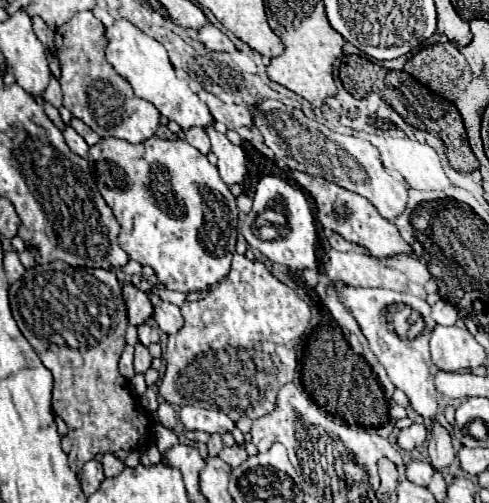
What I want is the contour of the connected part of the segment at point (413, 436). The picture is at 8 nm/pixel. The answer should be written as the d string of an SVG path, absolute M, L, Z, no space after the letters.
M414 423L408 429L402 429L398 435L398 445L406 451L412 451L416 447L420 447L428 437L428 425L424 423Z

